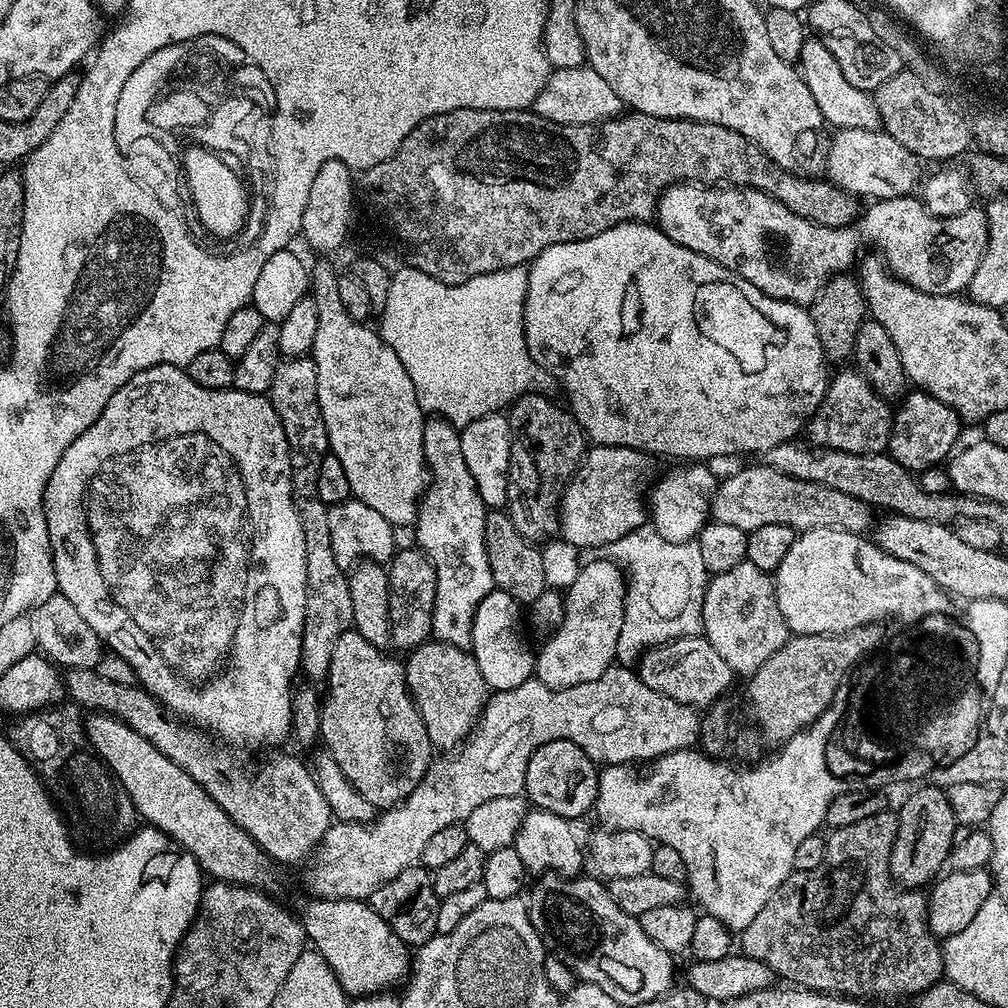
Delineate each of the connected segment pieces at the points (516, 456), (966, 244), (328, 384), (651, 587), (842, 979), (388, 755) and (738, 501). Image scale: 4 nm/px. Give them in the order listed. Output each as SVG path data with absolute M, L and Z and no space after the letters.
M529 392L519 396L507 413L512 441L506 511L514 522L514 530L533 542L557 535L564 486L571 480L586 451L586 437L580 423L567 407L559 408L556 402L538 392Z
M915 195L895 196L889 200L877 200L869 205L865 212L863 209L855 226L842 228L827 228L799 217L798 214L792 215L792 304L810 306L814 303L816 293L820 291L822 284L826 283L833 274L847 273L850 269L848 267L852 263L852 267L857 263L858 257L861 255L860 243L863 240L877 248L873 249L888 265L891 275L895 276L897 280L906 281L919 292L955 296L967 289L970 278L974 278L974 270L978 270L978 264L982 262L984 251L988 245L987 211L980 209L979 212L979 207L973 206L967 208L961 216L938 218L934 214L930 214L930 210L926 210L923 199L917 198Z
M327 259L317 260L320 261L310 268L310 295L314 306L318 306L318 330L314 334L310 355L318 370L318 406L326 422L331 455L342 462L342 470L346 470L346 479L350 481L350 490L355 499L378 510L378 514L382 514L382 518L394 526L415 525L418 501L424 495L428 476L422 450L426 413L420 407L414 382L410 382L410 374L406 374L406 366L398 362L398 354L390 350L375 327L367 328L367 323L346 314L346 306L342 306L342 297L338 295L338 272L324 261Z
M641 530L626 534L618 538L618 542L609 544L606 556L607 559L626 569L622 634L618 634L618 650L616 651L616 660L621 665L635 665L649 648L654 648L658 644L668 644L671 640L677 640L683 636L695 636L703 629L702 602L704 591L708 589L710 574L702 562L702 550L696 540L666 542L666 538L657 536L655 531Z
M885 810L853 825L831 829L826 836L826 858L822 858L822 866L814 866L814 870L809 872L793 870L786 878L786 882L782 882L782 886L778 886L778 890L774 890L774 894L768 899L766 906L762 906L762 910L758 910L754 922L750 922L750 926L746 926L746 930L739 933L738 944L739 947L740 944L744 947L741 948L743 955L770 966L772 973L779 979L780 976L784 979L781 981L791 982L801 989L837 993L847 997L909 996L909 998L915 998L930 986L941 983L944 976L944 954L941 941L928 931L927 895L920 890L905 890L899 886L894 886L892 876L888 872L890 870L890 850L894 846L894 838L896 837L896 818L897 813L895 811Z
M355 630L343 632L338 642L334 642L334 654L330 658L326 681L328 697L323 697L320 710L320 740L323 747L332 755L334 762L338 762L342 774L346 774L354 790L358 790L358 794L362 794L362 798L377 810L387 810L401 804L420 785L434 759L430 734L426 734L422 714L408 691L404 665L388 654L385 649L375 648L366 642Z
M757 462L753 468L744 468L717 483L710 516L747 533L758 530L758 526L790 526L797 533L809 532L811 528L844 528L847 532L864 534L873 527L872 514L871 507L850 494L790 477Z

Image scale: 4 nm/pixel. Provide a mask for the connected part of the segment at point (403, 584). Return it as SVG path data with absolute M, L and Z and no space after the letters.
M415 546L401 547L386 565L389 586L389 630L391 647L411 650L432 636L432 607L436 593L436 571L428 556Z

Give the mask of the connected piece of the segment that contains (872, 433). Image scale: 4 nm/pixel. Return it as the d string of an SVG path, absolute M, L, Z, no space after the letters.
M859 370L840 372L828 381L828 392L820 408L806 425L808 436L817 449L846 451L856 455L874 455L887 449L892 433L893 409L889 401L878 395Z

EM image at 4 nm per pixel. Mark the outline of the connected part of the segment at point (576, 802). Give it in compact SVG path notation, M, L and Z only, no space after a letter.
M555 740L538 746L538 750L530 754L530 762L526 766L524 792L539 811L549 812L562 820L576 822L579 816L584 816L587 812L589 815L593 811L599 781L598 765L578 745L569 740Z

